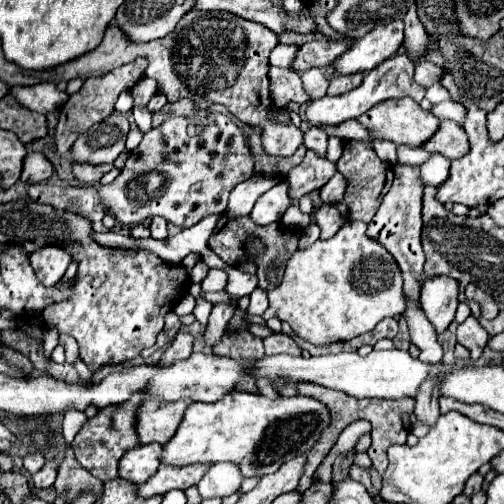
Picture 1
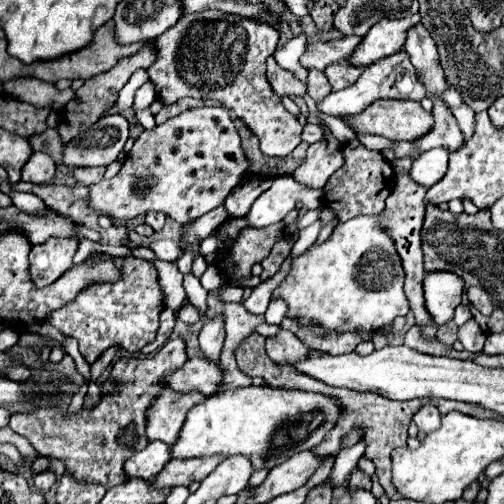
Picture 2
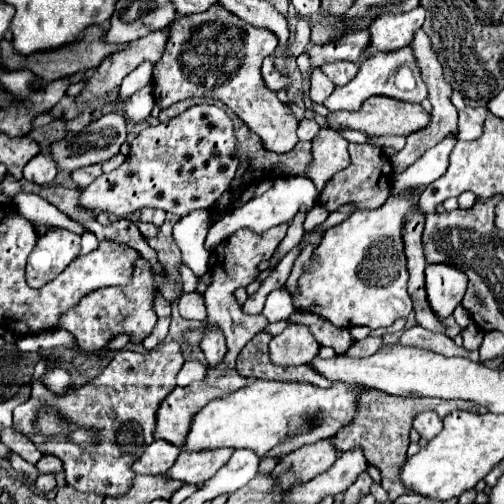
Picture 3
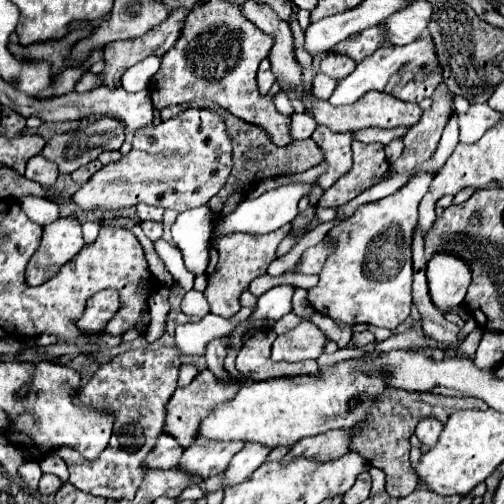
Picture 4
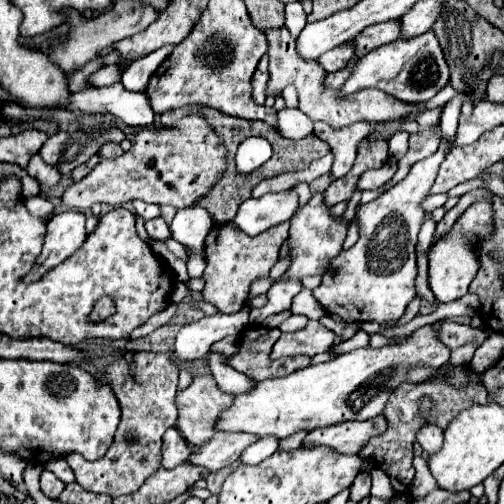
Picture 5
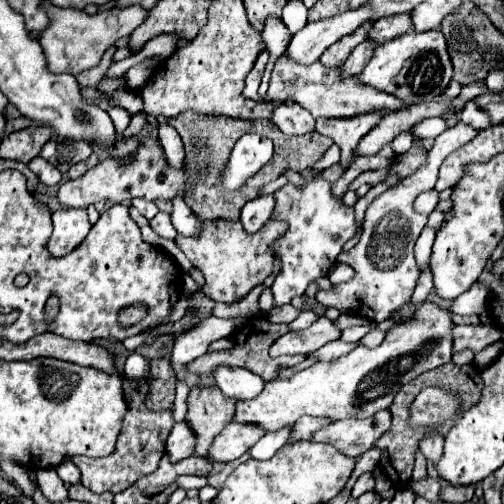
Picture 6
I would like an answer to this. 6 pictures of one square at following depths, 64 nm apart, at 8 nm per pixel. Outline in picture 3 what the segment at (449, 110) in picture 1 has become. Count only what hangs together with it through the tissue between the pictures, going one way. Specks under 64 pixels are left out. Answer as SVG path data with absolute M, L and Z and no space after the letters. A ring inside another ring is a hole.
M482 106L482 108L466 108L466 112L460 112L460 116L458 116L458 124L460 124L458 138L466 140L466 142L472 142L478 136L482 136L482 128L484 128L484 122L486 122L488 114L490 112L488 112L486 106Z

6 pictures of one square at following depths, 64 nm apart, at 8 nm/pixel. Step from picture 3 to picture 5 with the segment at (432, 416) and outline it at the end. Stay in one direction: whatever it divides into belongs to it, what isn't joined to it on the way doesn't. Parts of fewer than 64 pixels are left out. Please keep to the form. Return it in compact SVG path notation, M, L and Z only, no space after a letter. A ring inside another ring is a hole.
M426 424L424 428L422 428L422 432L418 434L418 442L420 442L420 446L422 446L422 450L428 454L428 456L432 456L432 454L436 454L438 450L440 450L440 446L442 446L442 430L436 426L436 424Z

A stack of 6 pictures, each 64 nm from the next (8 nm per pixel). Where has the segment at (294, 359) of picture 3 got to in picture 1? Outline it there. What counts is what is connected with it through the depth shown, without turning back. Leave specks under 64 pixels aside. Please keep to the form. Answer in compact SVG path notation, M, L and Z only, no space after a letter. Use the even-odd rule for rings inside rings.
M282 332L264 338L264 348L266 348L268 356L276 356L276 354L300 356L302 354L302 348L288 334L282 334Z

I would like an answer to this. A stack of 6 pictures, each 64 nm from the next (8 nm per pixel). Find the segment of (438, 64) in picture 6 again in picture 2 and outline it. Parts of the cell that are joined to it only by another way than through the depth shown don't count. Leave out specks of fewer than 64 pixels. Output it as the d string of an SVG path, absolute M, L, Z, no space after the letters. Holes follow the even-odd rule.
M400 50L400 52L392 54L392 56L380 58L378 62L362 68L362 74L356 80L356 84L344 88L340 92L328 94L322 102L318 102L318 110L324 112L324 114L342 118L342 116L348 116L348 114L362 112L368 104L372 104L374 100L380 100L380 98L396 98L396 100L420 102L424 96L426 96L426 88L420 84L418 76L416 76L416 70L414 70L414 66L410 62L408 52Z

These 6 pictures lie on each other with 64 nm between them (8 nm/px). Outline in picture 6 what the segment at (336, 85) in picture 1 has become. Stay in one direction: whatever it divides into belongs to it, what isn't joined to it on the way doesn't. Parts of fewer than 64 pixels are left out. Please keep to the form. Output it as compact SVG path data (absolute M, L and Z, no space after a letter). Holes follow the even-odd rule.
M368 20L368 22L364 22L356 32L340 38L336 44L332 44L332 46L322 54L320 62L322 62L324 66L342 66L342 64L346 62L348 54L350 54L360 42L366 40L372 24L374 24L374 20Z

